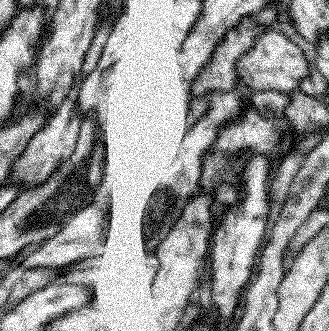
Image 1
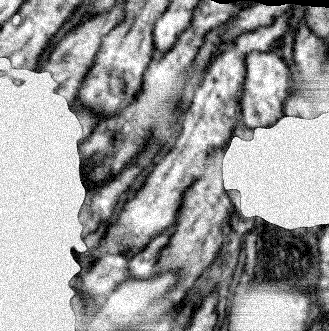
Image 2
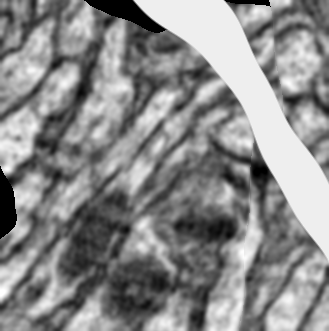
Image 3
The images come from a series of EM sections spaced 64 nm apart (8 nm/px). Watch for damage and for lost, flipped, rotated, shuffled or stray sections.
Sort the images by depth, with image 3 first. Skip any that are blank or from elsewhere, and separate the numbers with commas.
3, 1, 2

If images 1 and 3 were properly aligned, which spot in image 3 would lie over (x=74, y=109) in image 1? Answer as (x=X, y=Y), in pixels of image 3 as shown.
(x=123, y=142)

